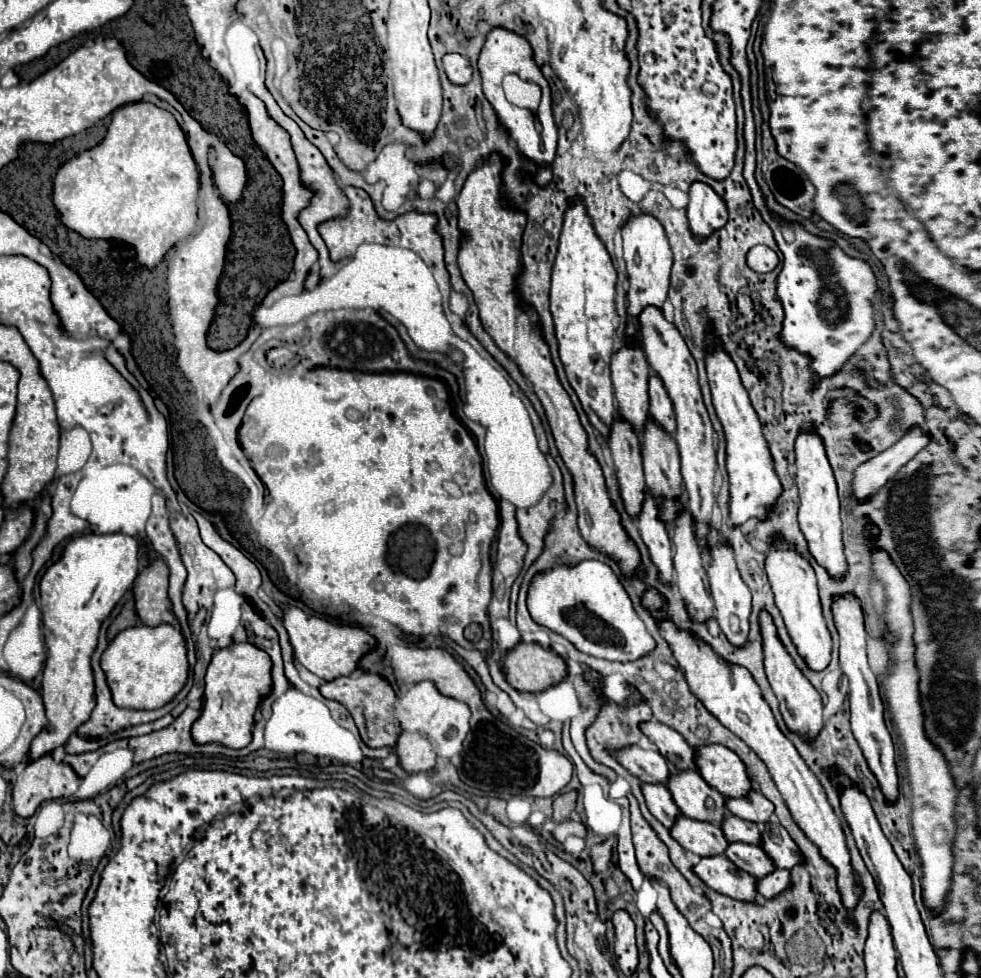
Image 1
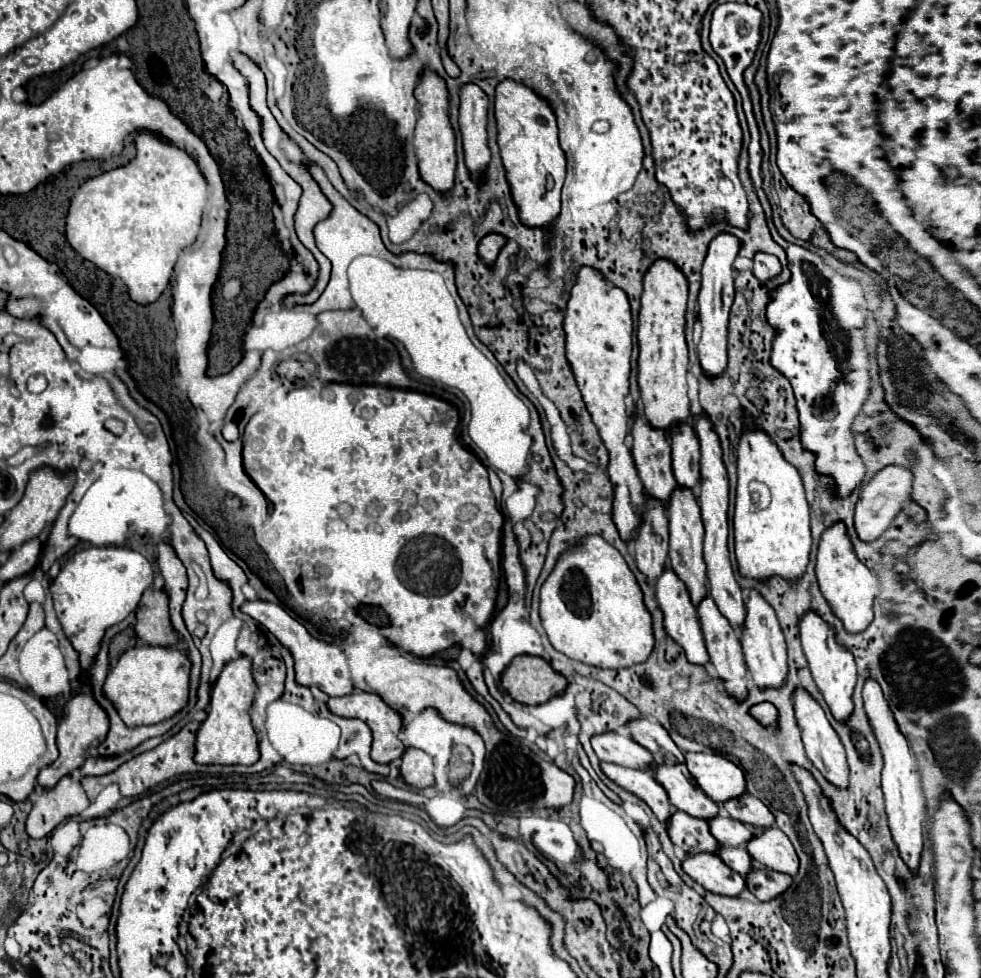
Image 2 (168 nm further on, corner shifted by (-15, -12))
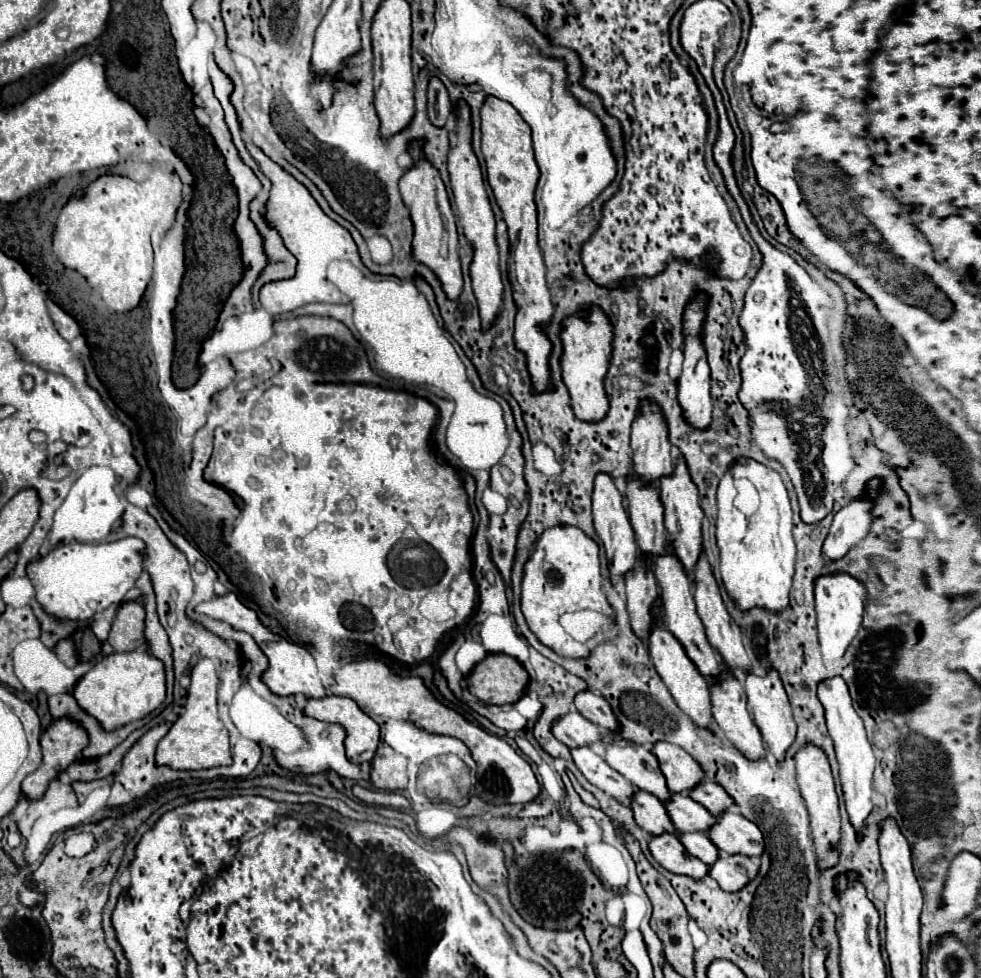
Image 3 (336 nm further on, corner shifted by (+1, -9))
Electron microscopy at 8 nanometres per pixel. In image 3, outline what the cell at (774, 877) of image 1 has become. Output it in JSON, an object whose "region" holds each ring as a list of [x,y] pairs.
{"region":[[[720,853],[720,859],[716,861],[716,865],[710,867],[710,877],[716,879],[724,891],[734,893],[744,889],[750,881],[754,881],[758,871],[760,871],[760,865],[750,857]]]}

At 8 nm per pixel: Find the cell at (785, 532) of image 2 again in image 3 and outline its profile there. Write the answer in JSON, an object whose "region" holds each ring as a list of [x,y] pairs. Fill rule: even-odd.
{"region":[[[738,459],[732,463],[732,467],[726,471],[718,485],[718,519],[716,519],[716,541],[720,549],[720,573],[724,587],[728,595],[738,603],[740,609],[752,609],[752,607],[764,607],[768,611],[782,611],[788,605],[788,593],[792,585],[794,575],[794,559],[796,559],[796,543],[792,537],[792,507],[788,499],[788,491],[784,487],[782,477],[772,471],[770,467],[754,461],[754,459]],[[734,479],[750,479],[754,487],[758,487],[760,495],[760,507],[754,515],[746,517],[742,511],[738,511],[732,503],[736,497]]]}

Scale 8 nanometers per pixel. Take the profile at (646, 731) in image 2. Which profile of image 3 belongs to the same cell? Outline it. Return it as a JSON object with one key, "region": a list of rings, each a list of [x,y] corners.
{"region":[[[582,691],[576,695],[574,699],[576,709],[592,723],[596,723],[598,727],[610,731],[610,733],[620,733],[622,725],[618,721],[618,717],[612,713],[612,707],[608,705],[608,701],[596,693],[596,691]]]}

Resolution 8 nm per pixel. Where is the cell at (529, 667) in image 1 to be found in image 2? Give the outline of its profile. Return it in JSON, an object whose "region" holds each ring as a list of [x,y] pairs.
{"region":[[[516,656],[502,672],[500,684],[516,702],[544,704],[564,692],[568,680],[554,672],[544,658]]]}

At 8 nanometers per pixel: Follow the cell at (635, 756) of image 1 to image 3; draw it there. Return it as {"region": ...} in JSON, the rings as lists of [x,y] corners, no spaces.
{"region":[[[572,709],[568,715],[560,717],[560,721],[554,721],[552,733],[558,741],[568,745],[570,749],[588,747],[596,741],[602,741],[600,729],[592,721],[582,717],[576,709]]]}

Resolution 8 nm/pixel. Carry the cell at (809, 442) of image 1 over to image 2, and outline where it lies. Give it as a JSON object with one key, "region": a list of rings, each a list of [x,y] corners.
{"region":[[[842,522],[834,524],[822,534],[822,540],[818,546],[818,558],[816,558],[816,576],[818,576],[820,590],[828,600],[828,606],[842,620],[844,630],[852,634],[864,632],[864,628],[868,628],[874,620],[872,604],[874,604],[874,598],[878,596],[880,586],[878,586],[878,578],[872,576],[872,572],[856,558]]]}

